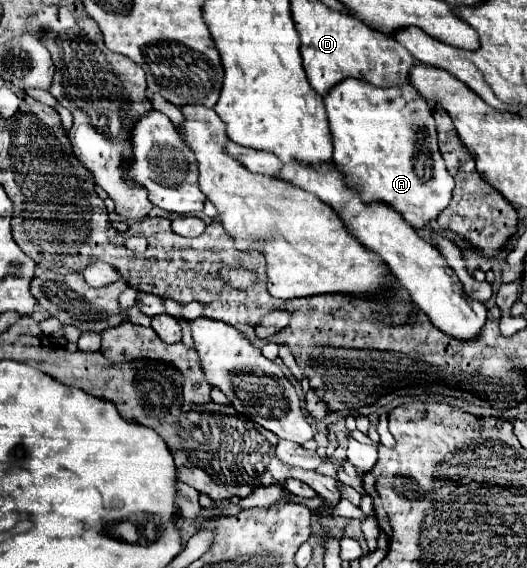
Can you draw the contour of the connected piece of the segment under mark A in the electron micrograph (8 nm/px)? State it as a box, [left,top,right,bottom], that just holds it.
[323,77,455,229]

